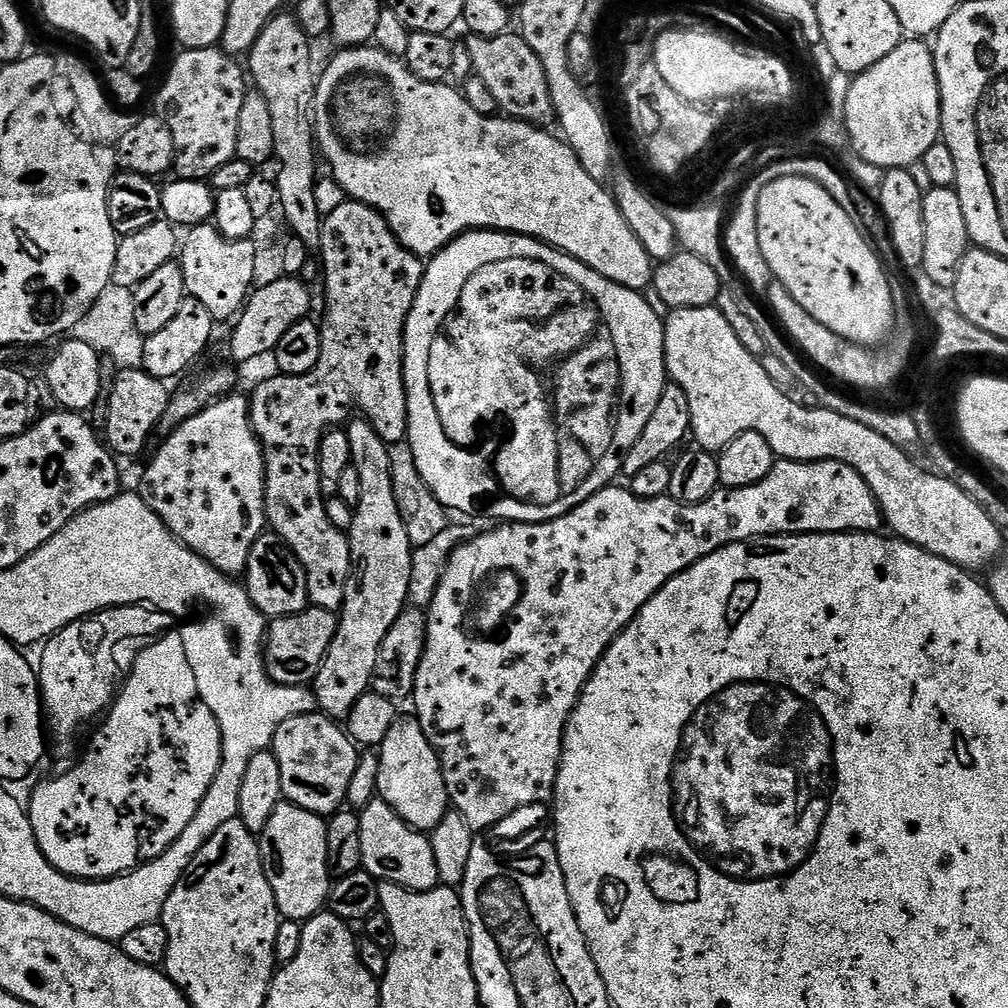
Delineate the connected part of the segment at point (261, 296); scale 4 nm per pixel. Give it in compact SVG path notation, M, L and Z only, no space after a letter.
M300 278L272 280L265 288L257 287L249 295L244 311L235 321L232 332L232 356L236 360L256 360L259 356L275 353L282 334L290 330L300 320L309 319L312 308L312 296Z

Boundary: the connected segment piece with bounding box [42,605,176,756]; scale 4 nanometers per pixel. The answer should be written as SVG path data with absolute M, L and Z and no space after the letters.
M121 605L112 614L106 612L106 616L100 616L82 624L68 624L63 628L58 638L47 646L44 670L42 670L44 692L46 692L46 700L52 714L47 723L49 729L52 728L52 740L58 753L68 756L75 750L84 726L93 719L93 722L99 719L111 707L124 681L130 677L140 653L151 648L153 643L169 633L175 624L176 618L168 612L145 605Z

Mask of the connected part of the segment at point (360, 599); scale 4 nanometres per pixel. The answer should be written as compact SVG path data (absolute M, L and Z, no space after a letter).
M359 419L346 428L352 467L358 470L362 482L362 494L354 506L352 525L346 529L348 545L355 557L354 567L344 591L344 607L338 613L336 633L314 684L319 711L337 722L347 721L358 698L369 691L382 642L410 600L413 547L394 490L389 445L367 419Z

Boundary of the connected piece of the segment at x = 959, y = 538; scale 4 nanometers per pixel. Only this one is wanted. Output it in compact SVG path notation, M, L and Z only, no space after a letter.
M713 306L711 308L677 308L675 310L669 311L667 313L668 316L666 316L666 319L664 320L664 362L668 366L668 375L670 377L671 383L676 384L678 387L683 390L683 392L686 394L686 402L690 402L690 418L692 419L692 427L690 429L691 435L694 437L696 436L696 440L701 449L707 450L713 454L719 453L721 448L725 448L727 444L730 442L734 442L734 438L738 438L742 434L746 434L747 432L757 432L758 434L762 434L762 438L766 438L766 442L770 442L770 446L774 451L776 451L777 457L782 460L806 460L809 462L815 462L818 460L837 460L838 462L842 462L843 464L848 464L851 468L856 468L858 470L858 474L862 474L862 478L865 480L865 482L868 483L870 486L870 490L872 493L876 496L876 501L880 503L880 510L881 513L886 521L887 527L890 529L891 527L893 528L895 535L899 537L901 540L907 540L908 543L910 544L916 544L918 545L919 548L924 548L926 549L927 552L930 554L934 554L935 556L940 556L943 558L943 560L948 560L950 561L951 564L956 564L959 568L965 569L965 570L976 570L972 568L984 568L987 569L989 565L991 565L993 562L999 561L1001 559L1000 556L1000 551L1003 550L1004 548L1004 536L1002 533L1002 528L1001 525L997 524L995 520L993 520L992 516L989 514L986 509L983 508L982 505L980 505L979 502L977 502L974 498L970 498L970 494L966 494L963 492L961 488L956 485L953 480L948 480L946 479L945 476L941 476L937 474L935 471L929 470L927 467L924 468L919 468L918 465L915 464L914 461L911 460L909 453L905 451L903 448L899 448L898 446L894 446L894 442L890 442L886 438L882 438L882 434L878 434L875 430L873 430L870 426L862 426L858 422L854 422L850 418L846 418L842 414L838 414L834 410L830 410L829 408L825 408L823 406L815 406L816 408L807 408L806 405L804 404L799 404L798 401L796 400L791 400L790 397L788 397L789 393L785 391L785 389L779 388L774 381L770 378L770 374L766 374L766 370L764 369L763 363L758 359L758 357L755 356L754 353L752 353L750 350L746 350L746 346L742 346L742 342L738 338L738 334L734 334L734 330L730 326L730 322L728 321L727 315L722 311L721 313L719 312L719 307Z

